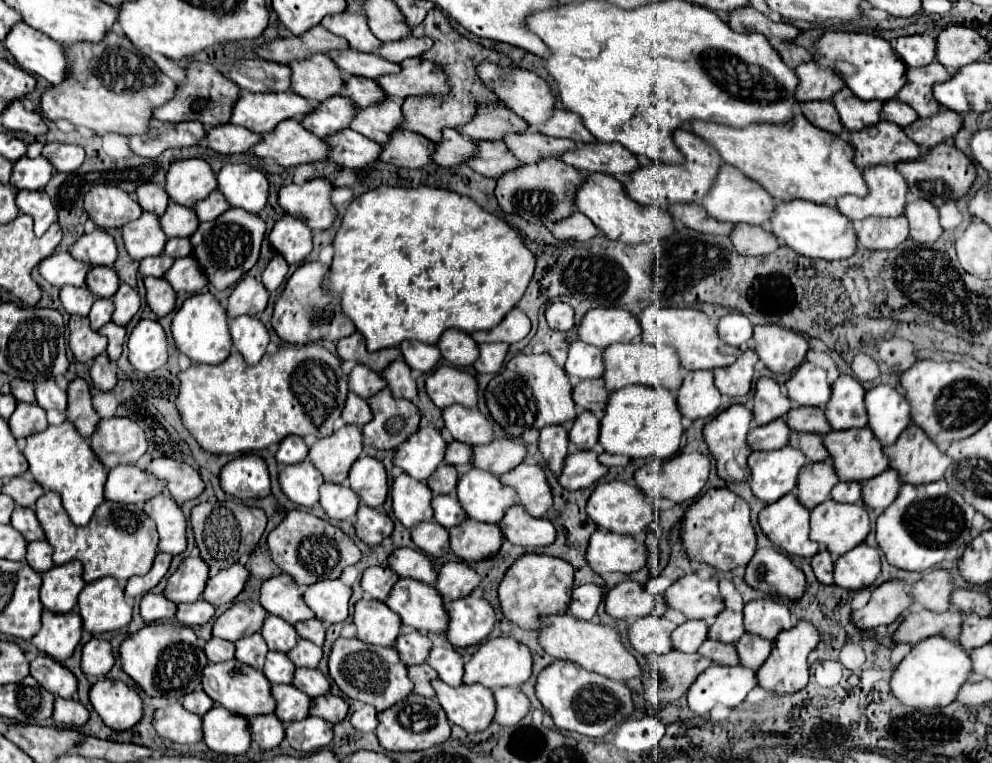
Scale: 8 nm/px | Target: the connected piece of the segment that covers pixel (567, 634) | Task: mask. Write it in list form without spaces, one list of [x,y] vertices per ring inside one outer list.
[[[570,614],[544,616],[542,628],[538,630],[538,642],[544,648],[544,652],[550,654],[552,658],[574,662],[588,672],[596,672],[612,680],[630,680],[630,678],[640,676],[640,666],[636,658],[620,642],[618,632],[610,626],[578,620],[578,618],[572,618]]]

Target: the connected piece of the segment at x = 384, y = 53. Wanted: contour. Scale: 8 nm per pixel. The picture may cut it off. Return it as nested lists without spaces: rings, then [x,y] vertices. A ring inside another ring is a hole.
[[[408,36],[408,38],[398,40],[398,42],[384,42],[376,54],[386,58],[386,60],[390,60],[390,62],[398,62],[400,64],[406,58],[420,56],[420,54],[428,52],[432,46],[434,46],[434,42],[430,38],[426,38],[426,36],[422,36],[422,38]]]

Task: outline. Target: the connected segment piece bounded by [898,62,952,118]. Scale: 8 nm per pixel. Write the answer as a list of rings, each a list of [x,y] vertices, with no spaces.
[[[932,62],[924,68],[910,68],[908,82],[904,84],[904,90],[900,90],[898,98],[912,106],[920,118],[930,118],[940,110],[940,104],[932,94],[932,86],[950,78],[952,74],[940,62]]]

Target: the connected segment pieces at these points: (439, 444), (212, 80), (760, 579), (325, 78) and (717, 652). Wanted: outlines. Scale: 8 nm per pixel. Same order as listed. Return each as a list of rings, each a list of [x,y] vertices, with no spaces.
[[[420,428],[404,440],[394,454],[394,464],[414,480],[424,482],[444,460],[446,442],[434,428]]]
[[[190,62],[190,66],[186,68],[186,84],[178,88],[176,98],[172,98],[172,102],[160,106],[154,110],[154,118],[162,120],[162,122],[186,122],[186,120],[198,120],[204,126],[220,126],[220,124],[228,124],[230,116],[232,116],[232,108],[240,96],[240,88],[228,80],[220,70],[216,70],[212,64],[204,64],[204,62]]]
[[[760,548],[746,566],[744,582],[764,594],[798,600],[806,588],[806,576],[776,548]]]
[[[314,54],[304,62],[292,62],[292,90],[320,104],[344,90],[346,78],[328,54]]]
[[[706,640],[698,648],[698,654],[710,658],[714,664],[720,664],[720,666],[736,666],[738,664],[738,654],[736,654],[736,648],[732,644]]]

